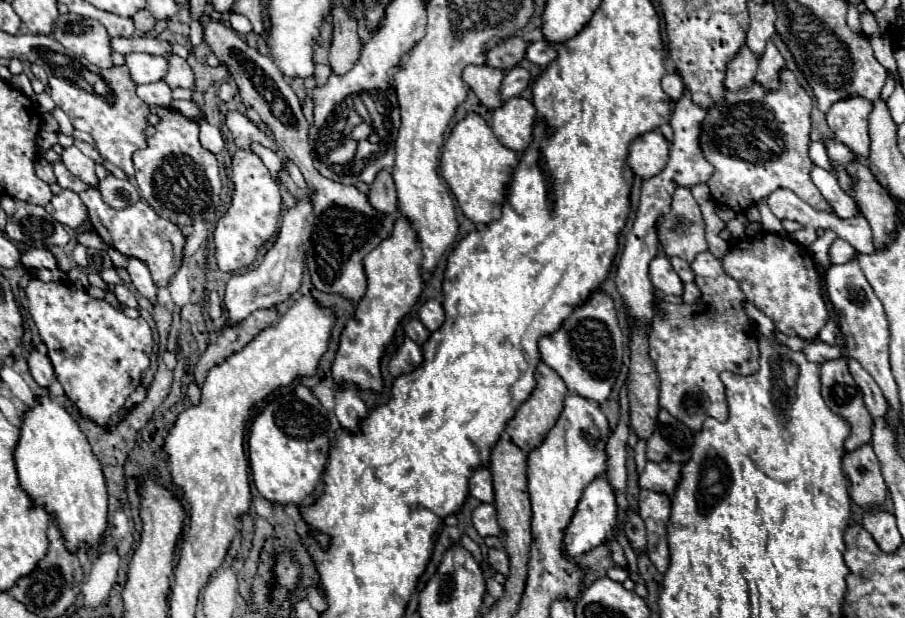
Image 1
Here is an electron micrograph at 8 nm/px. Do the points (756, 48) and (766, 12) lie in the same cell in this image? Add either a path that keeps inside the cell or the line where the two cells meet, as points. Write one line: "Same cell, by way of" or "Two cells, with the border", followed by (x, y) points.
Same cell, by way of (754, 22)

